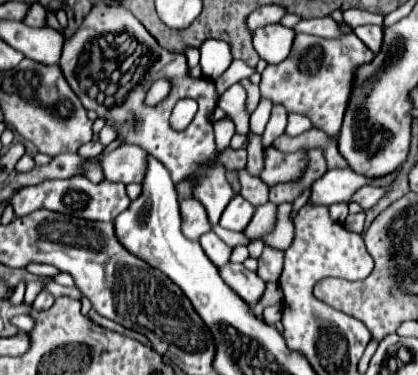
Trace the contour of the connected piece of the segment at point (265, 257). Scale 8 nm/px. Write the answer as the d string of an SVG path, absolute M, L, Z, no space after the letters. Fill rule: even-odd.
M264 247L262 255L258 259L258 275L260 275L260 279L278 281L280 273L282 273L282 261L284 261L284 251Z

